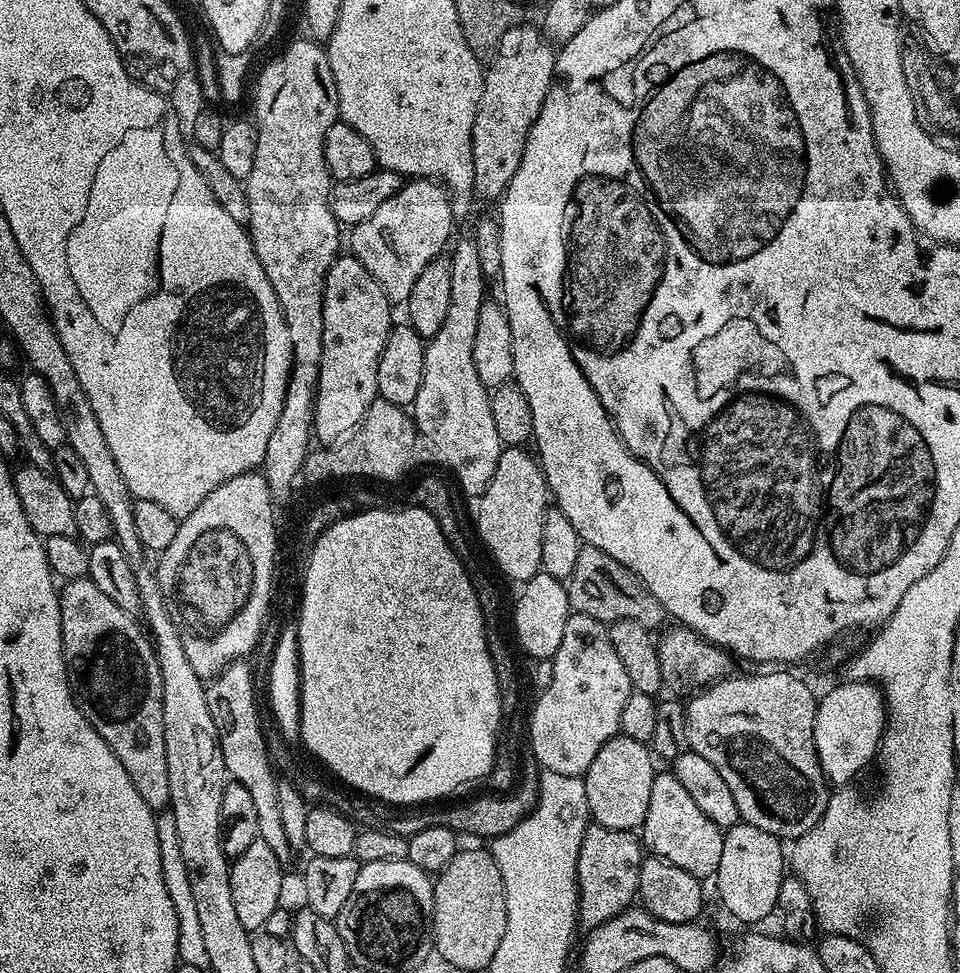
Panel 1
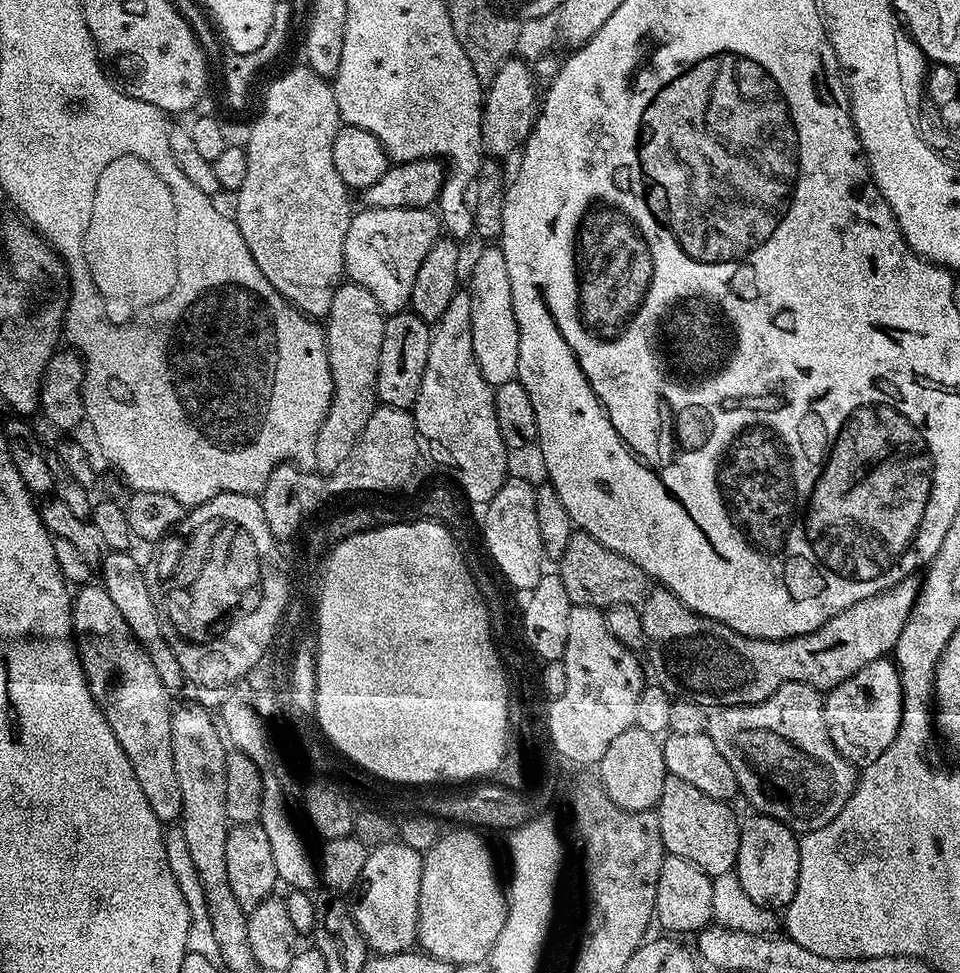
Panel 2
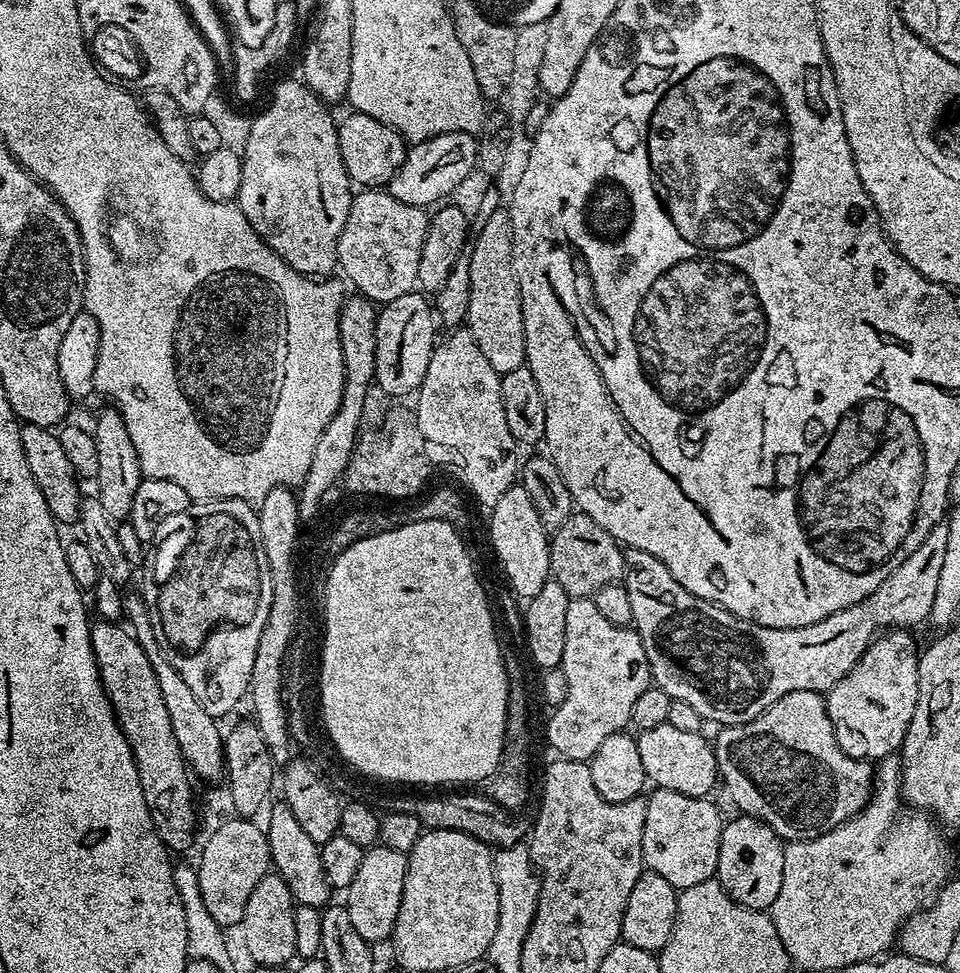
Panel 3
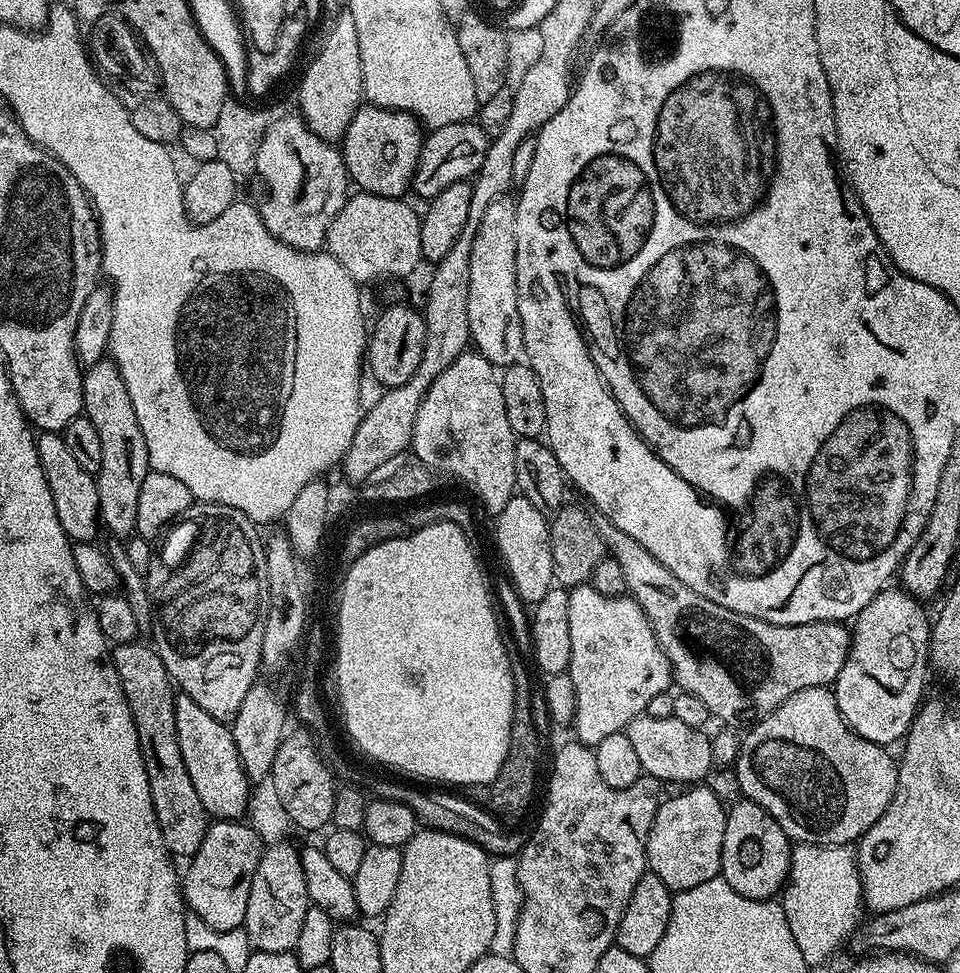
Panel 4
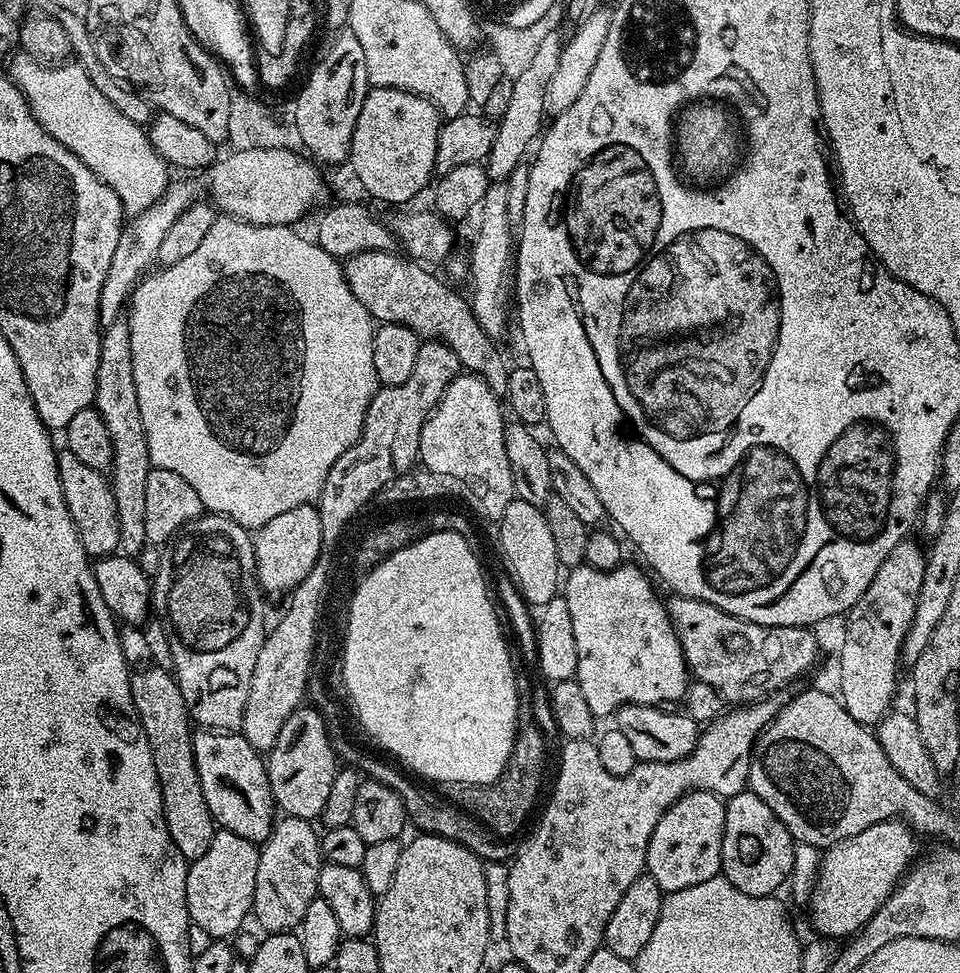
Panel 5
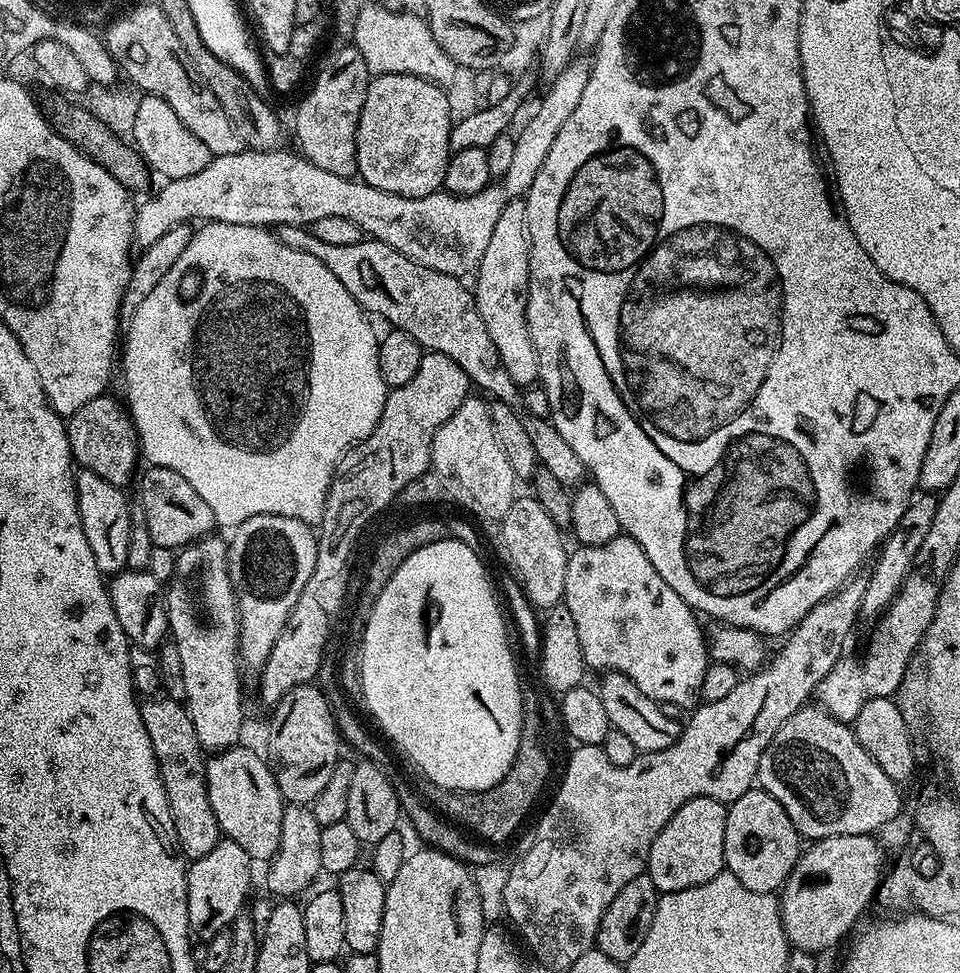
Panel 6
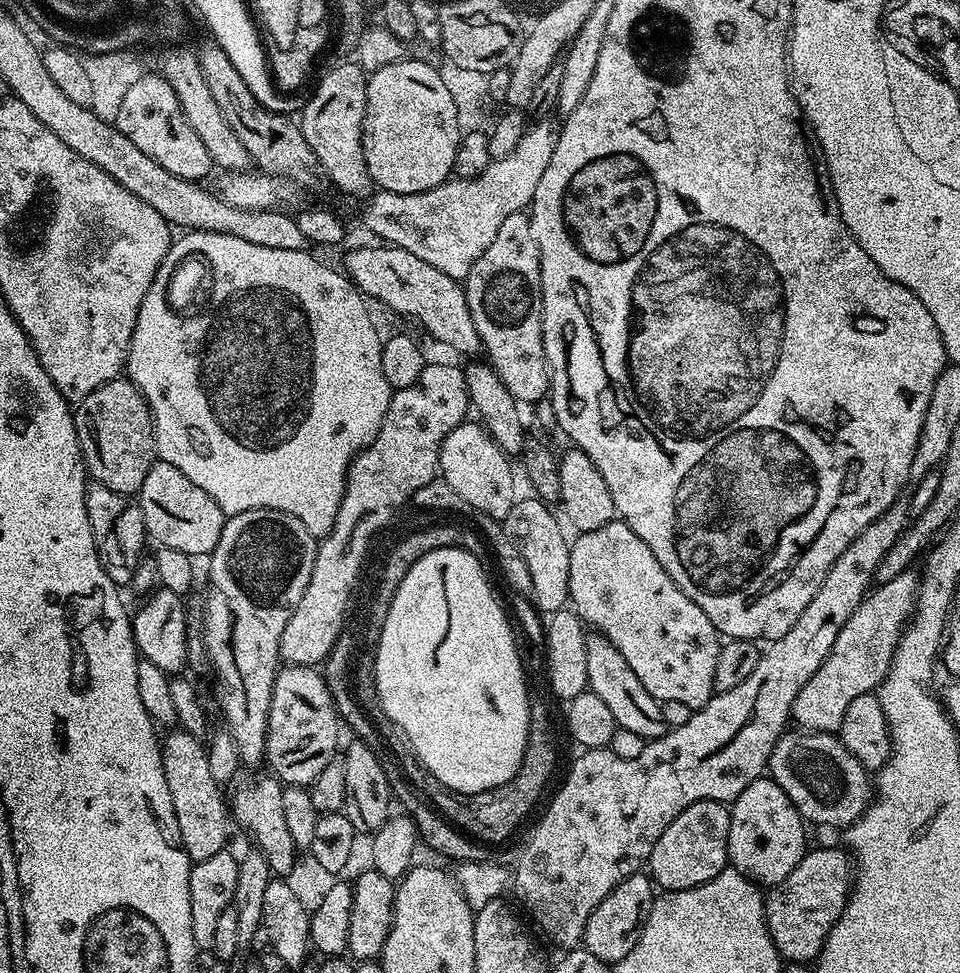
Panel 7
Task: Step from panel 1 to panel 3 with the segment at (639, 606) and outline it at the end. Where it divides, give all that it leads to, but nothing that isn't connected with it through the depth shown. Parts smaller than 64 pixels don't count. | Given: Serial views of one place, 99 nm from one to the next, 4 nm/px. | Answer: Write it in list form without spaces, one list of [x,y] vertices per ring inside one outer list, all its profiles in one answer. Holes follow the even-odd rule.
[[[583,514],[568,516],[566,522],[562,522],[562,526],[558,526],[558,530],[551,533],[548,549],[552,567],[551,579],[556,580],[558,586],[562,586],[562,590],[566,590],[569,598],[591,598],[602,586],[615,584],[623,577],[624,548],[609,532],[602,530],[602,526],[598,526],[598,522],[594,522],[594,518],[589,516]]]

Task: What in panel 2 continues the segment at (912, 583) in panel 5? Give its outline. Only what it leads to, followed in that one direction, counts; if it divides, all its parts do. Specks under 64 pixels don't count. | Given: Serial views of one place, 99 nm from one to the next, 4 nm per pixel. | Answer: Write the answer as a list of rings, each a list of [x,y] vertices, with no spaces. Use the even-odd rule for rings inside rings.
[[[881,658],[862,666],[858,674],[854,674],[846,682],[831,689],[824,696],[824,725],[838,750],[838,754],[853,766],[867,766],[882,758],[886,746],[894,742],[900,729],[904,713],[904,691],[900,681],[900,670],[891,659]]]

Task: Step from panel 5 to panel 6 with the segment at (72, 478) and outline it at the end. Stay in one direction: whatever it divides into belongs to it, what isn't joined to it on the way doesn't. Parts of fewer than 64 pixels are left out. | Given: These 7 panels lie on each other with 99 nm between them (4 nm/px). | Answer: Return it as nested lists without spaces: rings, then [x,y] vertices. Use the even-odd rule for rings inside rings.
[[[87,470],[77,471],[74,479],[82,530],[86,534],[86,542],[90,542],[90,550],[94,554],[94,562],[98,562],[98,570],[102,574],[125,571],[128,568],[133,510],[133,505],[128,504],[125,489],[106,482],[106,478],[98,478],[98,474]]]

